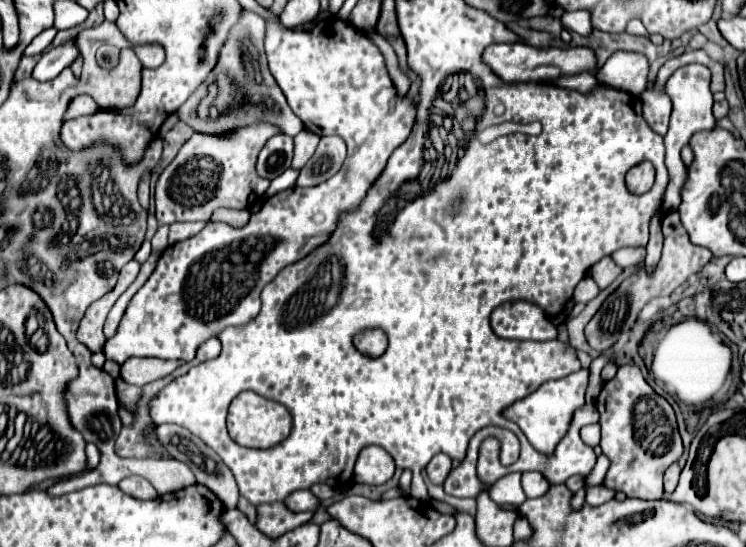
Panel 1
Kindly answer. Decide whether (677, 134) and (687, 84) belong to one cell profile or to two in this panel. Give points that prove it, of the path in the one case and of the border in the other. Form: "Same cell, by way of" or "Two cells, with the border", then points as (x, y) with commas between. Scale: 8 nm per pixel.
Same cell, by way of (680, 127)

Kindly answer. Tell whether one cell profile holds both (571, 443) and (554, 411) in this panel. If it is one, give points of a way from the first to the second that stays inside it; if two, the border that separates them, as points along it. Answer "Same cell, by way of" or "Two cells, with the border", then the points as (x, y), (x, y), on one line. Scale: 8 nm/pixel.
Two cells, with the border (528, 441), (540, 453), (545, 454), (545, 456), (551, 456), (559, 442), (568, 432), (573, 414), (586, 403)

